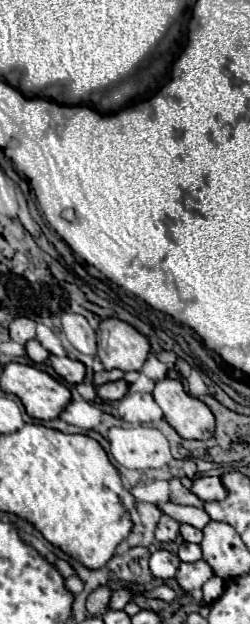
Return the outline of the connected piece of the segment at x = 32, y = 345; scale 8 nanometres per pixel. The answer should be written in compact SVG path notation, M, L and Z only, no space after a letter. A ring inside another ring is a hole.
M28 340L26 344L24 344L24 348L26 348L26 356L32 360L32 362L36 362L36 364L42 364L42 362L46 362L48 360L48 350L46 348L42 348L42 344L38 342L38 340Z

